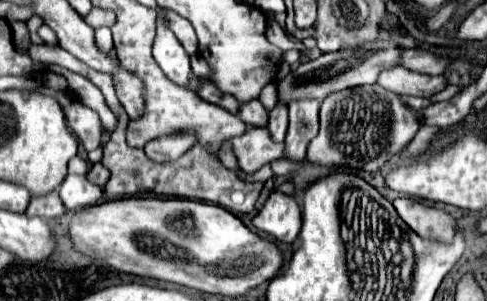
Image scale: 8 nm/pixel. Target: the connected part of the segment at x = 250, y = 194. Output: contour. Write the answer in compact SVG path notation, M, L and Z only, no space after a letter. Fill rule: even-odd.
M31 43L29 57L35 59L35 61L41 59L45 63L57 63L57 65L69 69L69 71L75 71L75 73L87 77L89 81L93 81L103 91L109 109L117 117L117 125L111 133L111 139L103 147L103 157L101 157L101 163L111 173L111 179L105 185L105 199L107 201L121 199L121 197L141 197L141 195L181 197L181 199L199 199L199 201L205 201L205 203L215 203L215 205L229 209L231 213L253 213L255 203L261 195L263 183L261 181L253 181L253 183L243 181L239 177L239 171L227 169L217 157L213 157L211 153L205 153L205 149L199 143L195 147L191 147L187 153L183 153L179 159L169 161L169 163L155 163L145 155L143 149L131 149L125 143L125 127L127 127L129 117L127 117L123 105L119 105L119 99L117 99L115 89L113 89L113 79L109 77L109 73L89 69L87 65L83 65L83 61L77 61L71 53L67 53L61 47Z

